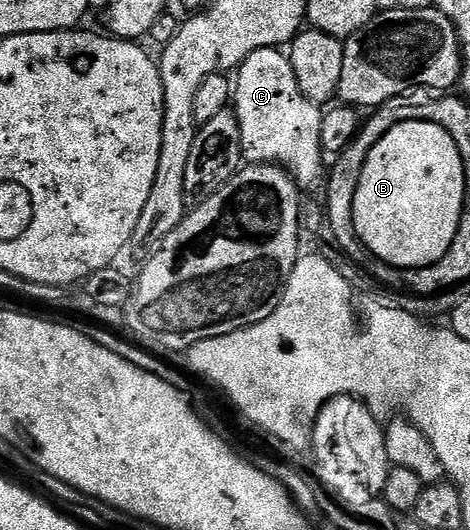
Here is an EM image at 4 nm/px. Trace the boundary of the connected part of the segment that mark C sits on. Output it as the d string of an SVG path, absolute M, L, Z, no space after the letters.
M266 47L249 53L247 60L237 68L237 74L233 79L233 110L241 129L243 157L248 164L274 163L289 172L292 179L303 189L313 186L319 178L324 178L325 152L321 141L324 112L320 104L309 101L301 93L290 58L282 50Z

